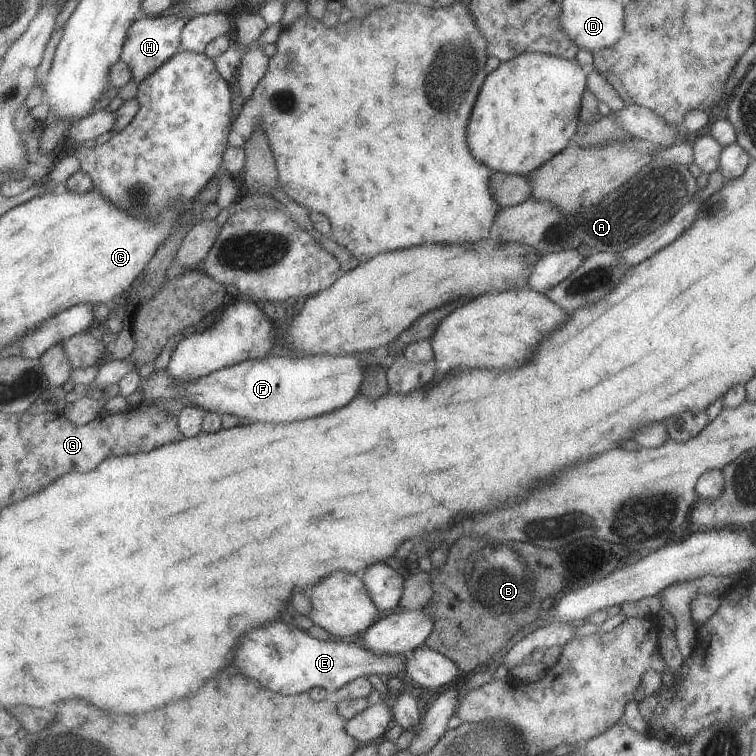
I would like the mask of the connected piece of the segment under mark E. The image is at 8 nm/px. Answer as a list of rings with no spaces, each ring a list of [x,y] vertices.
[[[283,620],[261,626],[259,630],[251,630],[239,642],[239,650],[235,654],[235,666],[247,678],[255,678],[261,685],[267,686],[279,694],[299,694],[309,692],[315,687],[323,688],[331,694],[341,686],[354,681],[357,677],[378,674],[382,677],[394,677],[403,671],[407,654],[373,654],[367,647],[358,642],[348,640],[319,640],[313,638],[307,629]]]

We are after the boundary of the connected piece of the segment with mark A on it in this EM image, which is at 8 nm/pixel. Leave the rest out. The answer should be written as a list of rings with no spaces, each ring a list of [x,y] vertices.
[[[654,157],[641,166],[628,182],[606,194],[597,204],[577,210],[575,214],[563,214],[549,202],[529,198],[516,205],[499,208],[493,220],[493,236],[502,242],[527,244],[541,256],[569,248],[581,249],[588,254],[621,253],[646,233],[667,222],[683,204],[691,201],[697,189],[695,177],[685,165]]]

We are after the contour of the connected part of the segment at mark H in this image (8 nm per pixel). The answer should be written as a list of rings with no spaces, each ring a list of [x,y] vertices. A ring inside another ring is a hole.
[[[173,14],[151,16],[151,18],[141,17],[131,25],[121,61],[131,66],[134,82],[140,85],[141,82],[146,81],[147,78],[155,74],[161,66],[169,62],[171,58],[182,50],[183,29],[193,17],[179,18],[179,16],[173,16]]]

